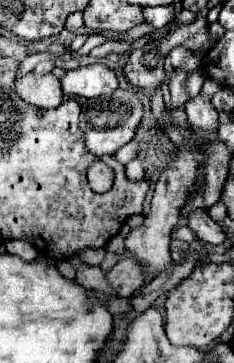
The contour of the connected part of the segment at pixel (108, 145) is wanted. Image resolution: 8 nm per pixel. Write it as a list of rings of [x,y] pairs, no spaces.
[[[134,87],[132,89],[116,89],[108,97],[96,97],[94,103],[88,101],[80,113],[80,129],[86,135],[88,151],[98,157],[114,155],[120,147],[124,147],[128,141],[132,141],[142,117],[144,117],[142,93]]]

